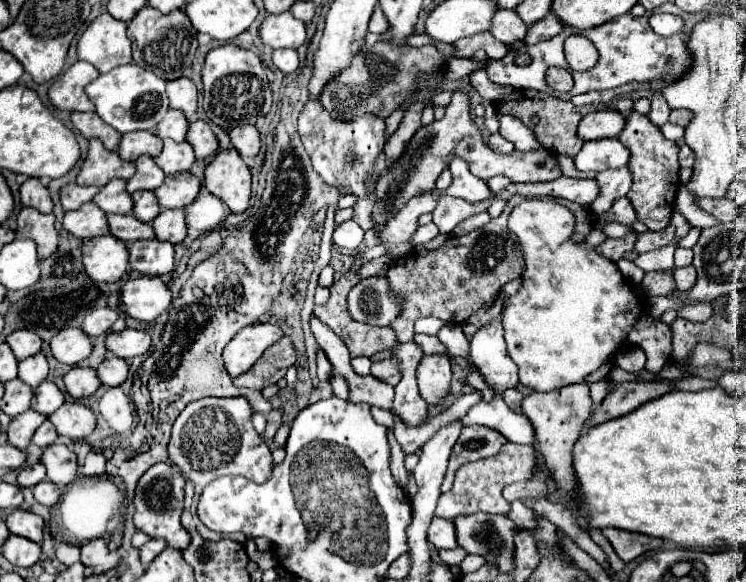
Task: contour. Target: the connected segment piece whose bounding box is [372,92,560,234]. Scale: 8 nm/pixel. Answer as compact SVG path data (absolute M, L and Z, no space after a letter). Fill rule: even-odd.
M454 92L452 102L448 104L444 118L434 120L428 126L422 126L408 142L404 154L394 164L390 164L384 170L384 174L378 178L378 182L374 186L376 204L374 204L374 212L372 212L374 232L380 234L384 230L384 226L388 224L388 220L394 218L394 214L398 214L398 210L410 198L432 190L440 172L456 156L466 160L470 166L470 172L484 182L488 182L488 178L498 176L498 174L510 178L512 182L542 182L542 180L546 182L550 178L560 178L560 168L548 150L536 150L536 152L514 150L512 154L492 152L482 142L480 130L476 128L476 124L470 118L470 98L464 92Z

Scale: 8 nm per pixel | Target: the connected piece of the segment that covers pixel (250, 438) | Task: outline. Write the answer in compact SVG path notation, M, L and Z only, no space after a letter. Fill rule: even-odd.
M202 398L190 402L188 408L180 412L172 426L172 438L168 442L168 454L174 466L190 478L195 494L191 513L197 531L204 540L219 541L225 538L244 544L244 534L220 534L206 528L196 514L202 488L218 476L238 474L252 482L266 482L272 474L272 452L264 438L252 426L252 408L244 398Z

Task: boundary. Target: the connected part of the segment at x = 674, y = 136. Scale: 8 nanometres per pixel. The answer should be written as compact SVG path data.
M666 122L666 124L660 128L660 132L662 132L662 136L664 136L666 140L672 140L672 142L676 142L676 140L680 140L680 138L684 136L684 128L674 126L674 124L670 124L670 122Z

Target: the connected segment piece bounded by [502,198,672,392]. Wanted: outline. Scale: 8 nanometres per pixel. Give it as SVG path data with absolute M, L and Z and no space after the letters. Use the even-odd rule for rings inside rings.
M524 200L514 206L508 216L508 228L518 236L526 266L522 272L520 290L502 306L504 338L510 358L520 368L520 384L536 392L550 392L568 384L584 382L588 374L598 370L624 344L634 344L644 350L648 358L646 370L652 374L662 370L672 352L670 326L662 320L650 318L646 304L642 306L642 300L634 294L632 282L622 276L616 262L598 254L592 246L572 240L574 224L574 214L566 206L552 200Z

